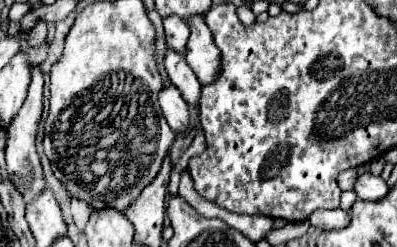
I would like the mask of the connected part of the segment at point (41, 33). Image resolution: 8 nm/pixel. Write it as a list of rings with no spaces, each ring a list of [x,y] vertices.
[[[41,21],[39,26],[35,26],[27,35],[27,42],[31,46],[37,46],[37,44],[43,44],[47,40],[47,24]]]

